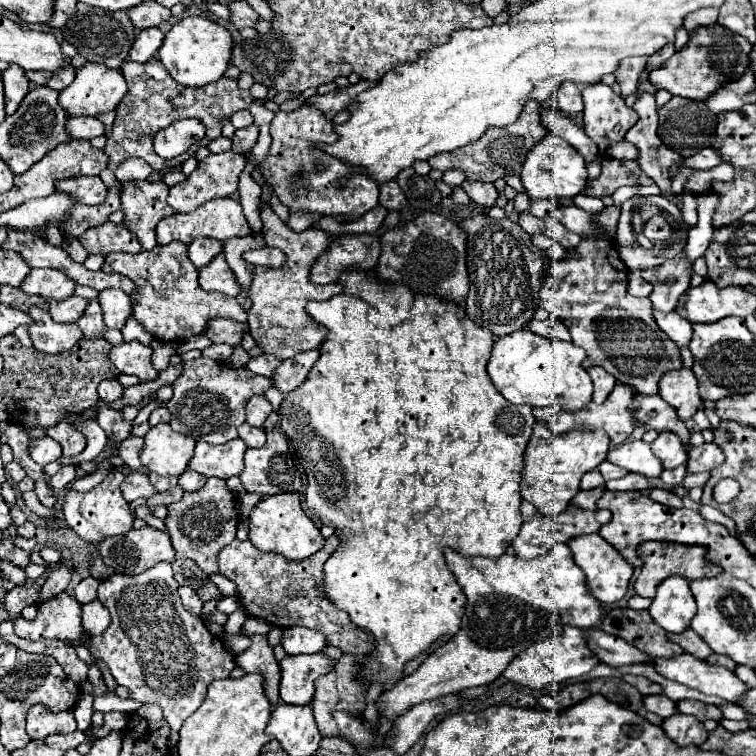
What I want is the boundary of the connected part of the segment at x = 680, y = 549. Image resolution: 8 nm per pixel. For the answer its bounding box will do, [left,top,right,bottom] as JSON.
[634,541,722,597]

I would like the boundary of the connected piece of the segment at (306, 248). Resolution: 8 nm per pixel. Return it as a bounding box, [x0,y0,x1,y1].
[248,199,342,359]

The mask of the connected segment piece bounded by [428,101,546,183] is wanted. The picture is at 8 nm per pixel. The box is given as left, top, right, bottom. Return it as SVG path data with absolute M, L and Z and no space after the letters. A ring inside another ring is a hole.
M528 101L520 113L520 117L506 125L506 127L496 127L496 129L488 129L486 135L482 135L478 141L474 141L472 145L464 145L462 149L456 149L454 153L440 153L438 157L430 157L430 167L432 169L462 169L466 171L468 179L476 179L476 181L490 181L494 183L498 177L504 175L520 175L520 167L526 159L526 153L546 135L546 125L542 125L542 105L536 101Z

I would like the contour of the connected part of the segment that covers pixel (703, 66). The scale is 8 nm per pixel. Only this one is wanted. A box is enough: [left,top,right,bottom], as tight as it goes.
[650,25,752,101]

